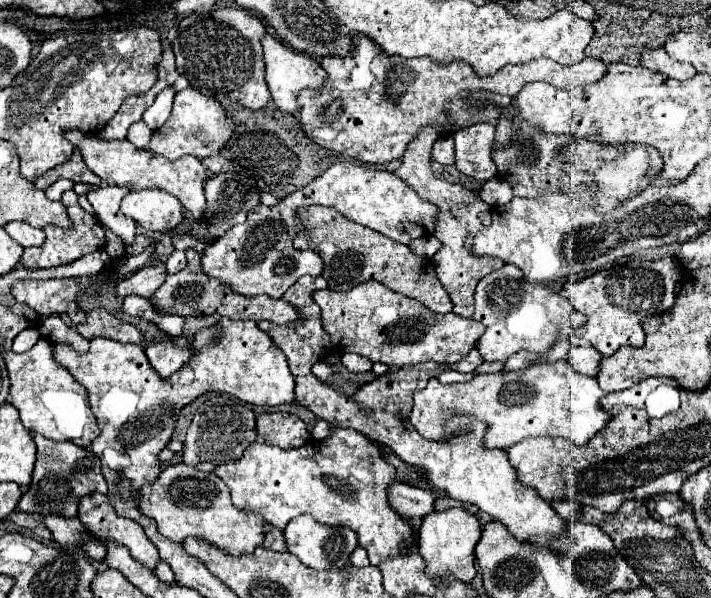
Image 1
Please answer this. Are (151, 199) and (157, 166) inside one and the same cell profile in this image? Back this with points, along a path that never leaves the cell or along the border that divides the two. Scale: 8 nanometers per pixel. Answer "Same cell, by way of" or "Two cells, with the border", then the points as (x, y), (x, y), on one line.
Two cells, with the border (131, 191), (145, 189), (164, 190), (164, 192), (168, 192), (168, 194), (177, 198), (182, 203), (183, 209)

